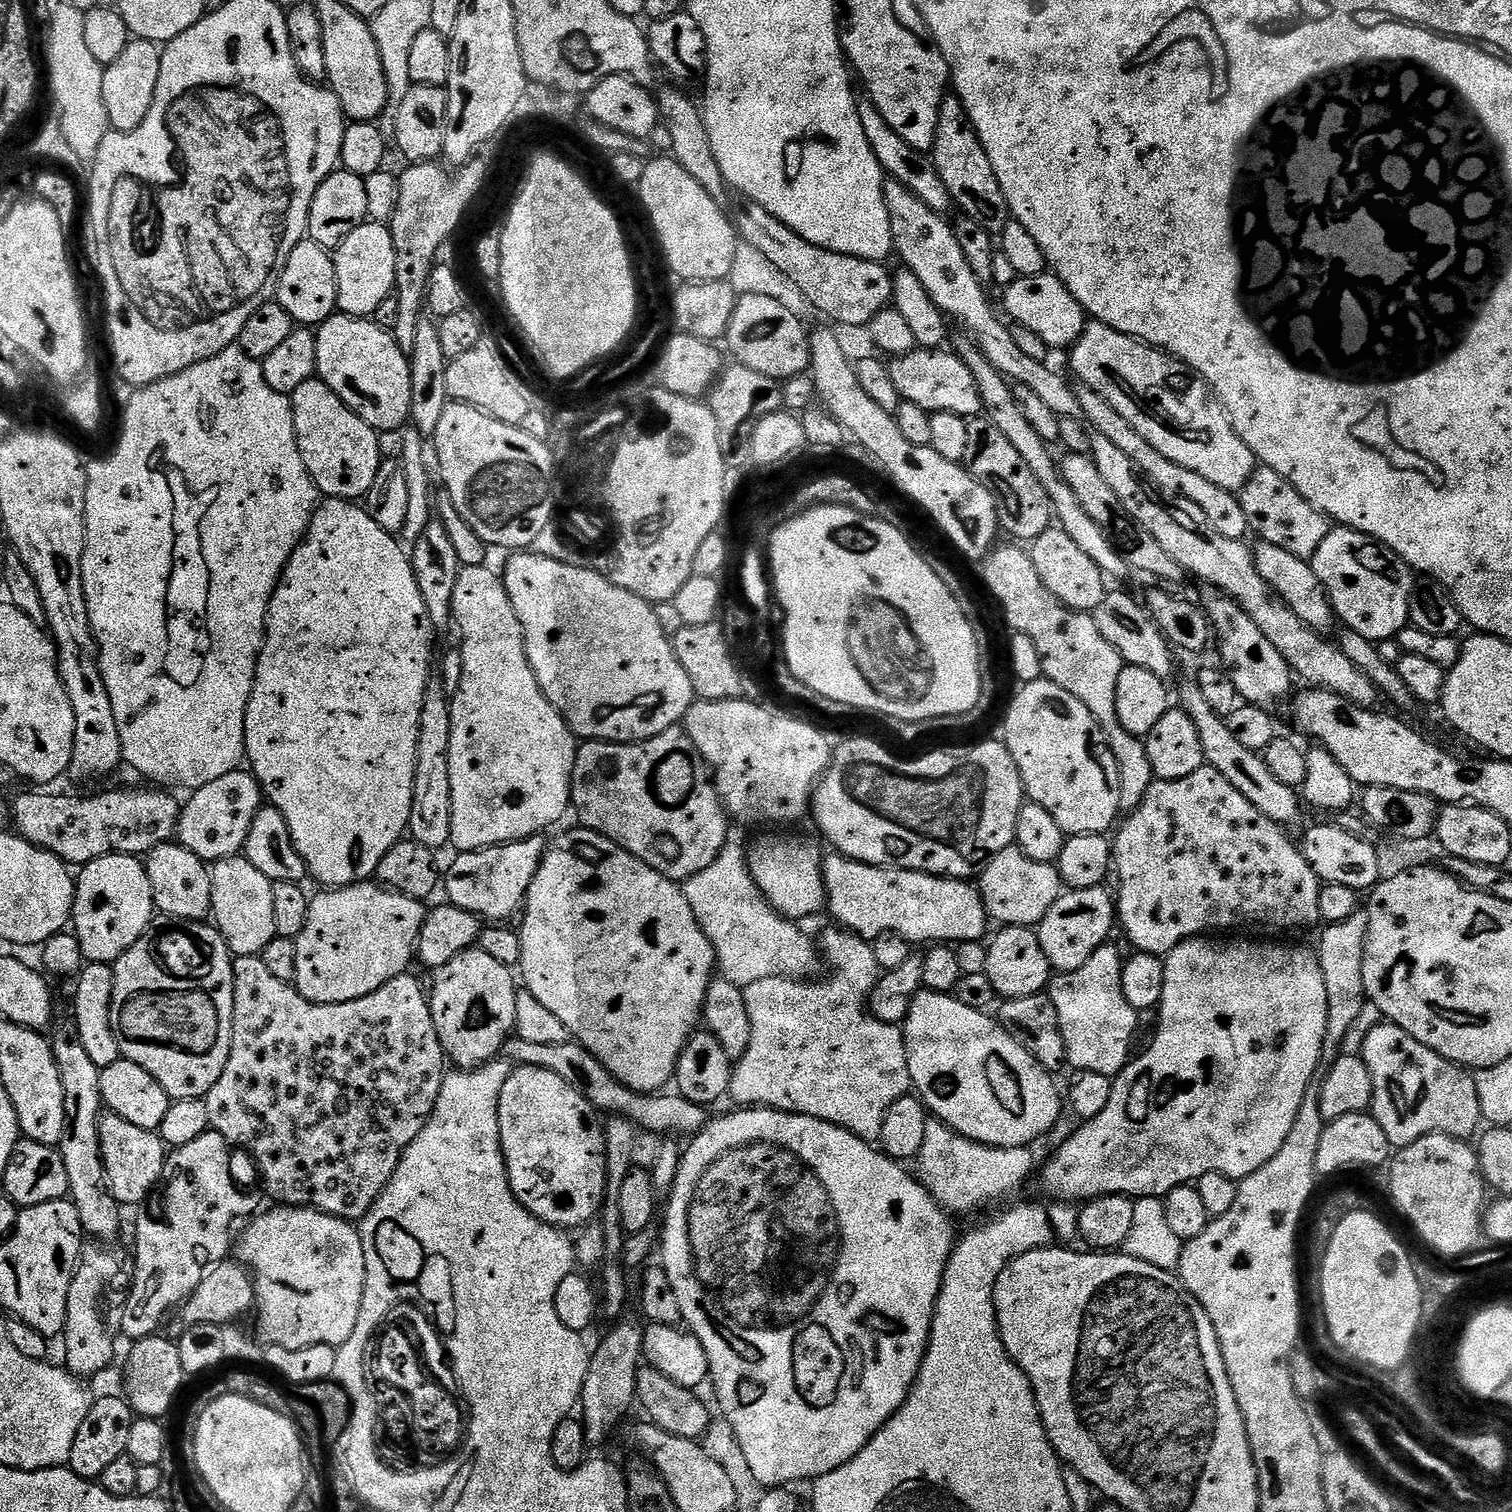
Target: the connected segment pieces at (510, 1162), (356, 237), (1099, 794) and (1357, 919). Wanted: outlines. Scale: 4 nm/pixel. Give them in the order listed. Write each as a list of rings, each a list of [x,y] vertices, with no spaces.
[[[529,1064],[513,1067],[510,1078],[506,1078],[506,1086],[502,1086],[502,1098],[498,1098],[498,1126],[508,1184],[520,1205],[542,1222],[565,1230],[580,1228],[599,1217],[607,1189],[605,1129],[592,1103],[578,1094],[566,1078],[558,1078],[554,1070]]]
[[[365,222],[334,249],[338,298],[336,307],[345,316],[375,317],[378,306],[396,291],[394,238],[384,222]]]
[[[1041,678],[1019,690],[1004,716],[1002,742],[1018,766],[1027,799],[1050,810],[1065,837],[1111,833],[1121,815],[1118,762],[1100,723],[1054,682]]]
[[[1357,910],[1337,924],[1328,924],[1325,932],[1320,936],[1320,948],[1318,955],[1322,966],[1322,978],[1326,978],[1326,998],[1328,999],[1328,1017],[1326,1018],[1326,1038],[1324,1039],[1325,1065],[1331,1066],[1342,1054],[1340,1043],[1348,1036],[1351,1028],[1355,1029],[1359,1022],[1359,1016],[1363,1013],[1366,1003],[1364,993],[1364,979],[1362,978],[1362,966],[1364,965],[1364,940],[1368,936],[1368,913],[1364,910]]]

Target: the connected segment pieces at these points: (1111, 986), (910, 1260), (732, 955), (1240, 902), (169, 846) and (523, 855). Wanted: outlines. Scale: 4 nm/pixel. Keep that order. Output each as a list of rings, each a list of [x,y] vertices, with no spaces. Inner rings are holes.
[[[1112,942],[1104,943],[1078,970],[1053,975],[1046,994],[1058,1010],[1062,1038],[1066,1042],[1067,1063],[1077,1072],[1093,1072],[1110,1077],[1120,1075],[1130,1062],[1128,1051],[1136,1036],[1138,1013],[1122,992],[1125,957]]]
[[[748,1106],[743,1110],[732,1110],[729,1116],[720,1116],[709,1119],[702,1131],[691,1137],[692,1145],[683,1149],[680,1158],[680,1169],[676,1175],[676,1181],[670,1195],[667,1197],[668,1209],[663,1209],[664,1232],[662,1228],[662,1252],[664,1248],[664,1261],[662,1267],[664,1273],[670,1278],[670,1286],[674,1286],[674,1294],[678,1298],[678,1306],[682,1306],[682,1318],[687,1331],[702,1342],[708,1359],[708,1375],[710,1384],[716,1387],[716,1400],[720,1403],[720,1412],[724,1415],[726,1423],[732,1427],[732,1436],[744,1455],[744,1464],[748,1472],[760,1484],[764,1486],[792,1486],[795,1480],[815,1481],[817,1476],[825,1476],[834,1470],[838,1470],[846,1462],[850,1462],[863,1448],[878,1434],[878,1430],[889,1418],[896,1413],[906,1402],[906,1398],[912,1393],[912,1384],[918,1378],[920,1367],[924,1361],[924,1355],[928,1349],[928,1335],[932,1333],[932,1315],[936,1309],[936,1299],[940,1293],[940,1287],[944,1281],[944,1271],[948,1265],[948,1259],[952,1257],[952,1249],[956,1247],[958,1231],[952,1225],[953,1217],[940,1203],[924,1189],[915,1175],[907,1172],[901,1161],[893,1160],[887,1152],[873,1146],[869,1141],[855,1136],[850,1130],[839,1128],[837,1124],[831,1124],[825,1120],[819,1120],[813,1116],[799,1116],[793,1112],[777,1112],[774,1108],[763,1106]]]
[[[729,842],[718,858],[685,881],[684,893],[703,932],[715,948],[721,979],[745,988],[759,979],[790,977],[805,979],[822,968],[813,942],[795,921],[774,911],[754,882],[747,849]]]
[[[1205,766],[1194,770],[1194,774],[1186,774],[1186,778],[1177,780],[1153,779],[1151,786],[1146,790],[1142,802],[1127,817],[1124,825],[1119,825],[1114,836],[1114,872],[1120,875],[1120,896],[1118,892],[1118,924],[1124,927],[1131,946],[1137,952],[1149,952],[1158,957],[1165,957],[1174,946],[1187,940],[1195,940],[1205,934],[1216,934],[1219,928],[1277,928],[1280,932],[1288,932],[1291,928],[1308,928],[1311,924],[1321,923],[1318,898],[1322,881],[1316,877],[1315,870],[1304,857],[1303,851],[1287,836],[1285,829],[1279,824],[1270,822],[1254,802],[1250,802],[1216,768]]]
[[[179,842],[159,844],[146,856],[146,867],[150,886],[152,887],[152,902],[157,913],[173,916],[179,920],[203,920],[209,919],[212,911],[212,874],[209,865],[198,858],[190,850],[186,850]]]
[[[537,834],[525,840],[515,840],[509,844],[499,844],[489,848],[479,848],[476,852],[460,852],[457,860],[443,873],[442,888],[448,891],[447,903],[458,906],[470,914],[479,916],[484,922],[508,922],[512,915],[521,911],[524,898],[528,895],[530,882],[534,882],[534,874],[538,874],[538,866],[546,851],[545,837]]]

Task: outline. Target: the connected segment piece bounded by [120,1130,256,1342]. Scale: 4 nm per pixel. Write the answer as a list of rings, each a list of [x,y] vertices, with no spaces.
[[[211,1130],[204,1132],[198,1138],[194,1138],[194,1142],[186,1142],[186,1146],[175,1149],[164,1161],[164,1174],[162,1177],[164,1188],[164,1205],[161,1206],[161,1216],[140,1216],[136,1220],[136,1260],[134,1256],[134,1268],[136,1264],[136,1292],[132,1292],[128,1296],[128,1301],[124,1304],[124,1317],[120,1320],[120,1328],[129,1336],[129,1341],[135,1342],[146,1338],[147,1336],[155,1336],[161,1331],[160,1328],[167,1318],[168,1312],[177,1311],[178,1306],[183,1305],[184,1301],[189,1300],[194,1294],[194,1290],[198,1290],[198,1286],[202,1282],[202,1278],[206,1275],[206,1269],[215,1265],[217,1262],[224,1262],[229,1259],[228,1251],[233,1251],[234,1240],[232,1244],[232,1227],[235,1226],[236,1220],[240,1220],[243,1216],[248,1216],[256,1208],[256,1200],[252,1196],[247,1196],[242,1189],[236,1185],[236,1180],[232,1177],[232,1156],[230,1145],[226,1142],[226,1138],[222,1138],[222,1134]]]

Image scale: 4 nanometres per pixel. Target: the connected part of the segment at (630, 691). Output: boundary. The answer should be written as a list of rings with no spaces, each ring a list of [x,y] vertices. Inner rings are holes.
[[[520,550],[509,556],[512,557],[509,558],[504,572],[502,571],[502,579],[506,586],[506,594],[510,594],[514,614],[518,614],[518,622],[522,622],[524,627],[526,658],[534,670],[534,678],[538,678],[538,686],[542,694],[546,694],[548,701],[558,709],[577,737],[585,741],[599,740],[610,744],[636,744],[640,740],[649,740],[662,734],[667,728],[675,728],[683,721],[685,714],[690,711],[694,703],[692,683],[686,670],[682,670],[682,662],[678,662],[672,649],[671,639],[662,630],[655,607],[649,601],[638,598],[638,594],[630,594],[630,590],[618,586],[611,578],[579,563],[558,562],[554,558],[540,556],[534,550]]]

